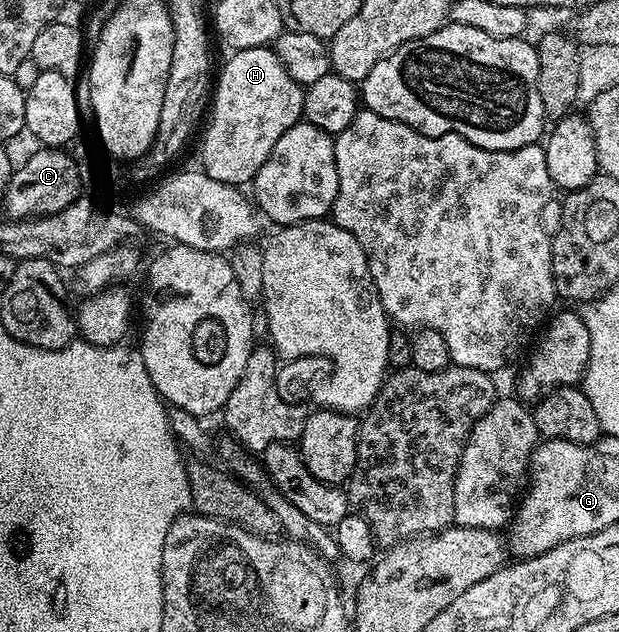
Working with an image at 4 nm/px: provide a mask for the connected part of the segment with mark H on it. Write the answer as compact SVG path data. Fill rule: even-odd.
M272 48L238 49L228 54L221 74L216 74L215 88L211 93L211 108L207 113L207 124L204 126L205 138L201 141L200 168L211 179L219 179L219 183L227 183L245 187L252 182L253 177L267 163L267 155L271 155L271 147L279 143L283 131L302 120L305 112L304 88L283 67Z

